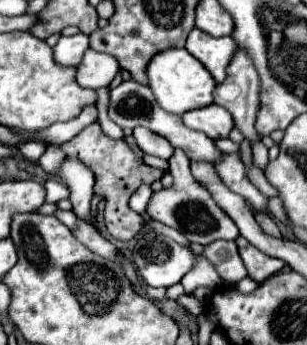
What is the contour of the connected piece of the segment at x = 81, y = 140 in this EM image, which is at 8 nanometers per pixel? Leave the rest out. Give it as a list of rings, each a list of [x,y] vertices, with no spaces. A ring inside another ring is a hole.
[[[99,123],[85,127],[77,137],[63,143],[63,151],[65,155],[77,153],[77,157],[95,173],[95,193],[105,197],[105,227],[109,235],[119,241],[133,239],[143,229],[145,219],[129,207],[129,197],[139,189],[139,185],[151,185],[159,181],[163,171],[145,165],[125,141],[107,137]]]

